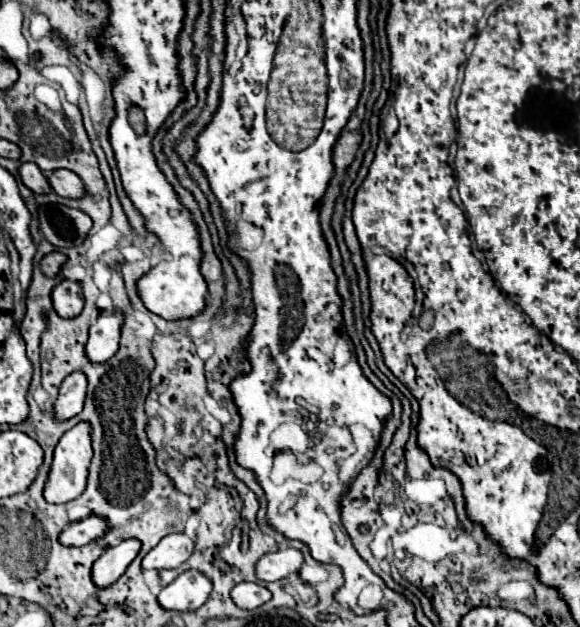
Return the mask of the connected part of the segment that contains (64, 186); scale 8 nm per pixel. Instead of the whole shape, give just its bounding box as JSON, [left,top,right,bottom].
[48,170,84,198]

